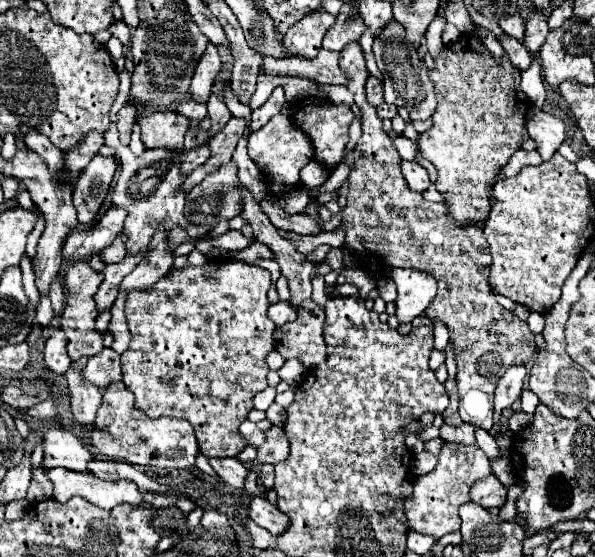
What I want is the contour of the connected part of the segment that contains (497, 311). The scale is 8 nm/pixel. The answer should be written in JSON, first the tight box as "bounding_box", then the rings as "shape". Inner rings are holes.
{"bounding_box":[339,42,535,430],"shape":[[[351,42],[341,50],[339,68],[347,76],[347,90],[353,92],[355,104],[361,110],[361,128],[363,134],[353,148],[353,168],[349,174],[349,196],[347,206],[343,208],[343,224],[347,230],[345,246],[353,252],[359,264],[367,264],[379,268],[381,274],[389,272],[391,268],[413,268],[429,272],[437,280],[437,296],[435,302],[427,308],[427,316],[431,320],[443,320],[451,334],[451,344],[457,356],[457,386],[459,386],[459,414],[461,420],[473,424],[475,428],[491,430],[493,426],[493,392],[499,382],[499,376],[511,364],[529,364],[535,354],[535,338],[527,326],[527,322],[519,320],[511,310],[503,308],[495,294],[489,288],[489,266],[491,254],[489,244],[483,236],[483,230],[475,224],[457,224],[455,218],[447,212],[443,204],[433,204],[423,198],[423,194],[411,192],[401,176],[401,158],[395,150],[391,138],[381,128],[381,118],[377,116],[377,108],[371,106],[365,98],[365,80],[369,78],[365,56],[359,42]]]}

